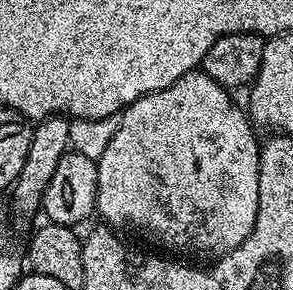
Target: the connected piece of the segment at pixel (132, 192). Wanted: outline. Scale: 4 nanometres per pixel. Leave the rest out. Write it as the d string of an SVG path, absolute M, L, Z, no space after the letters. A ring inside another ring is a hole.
M201 70L189 71L184 77L180 77L180 81L176 81L172 85L168 85L168 89L160 89L151 95L141 95L136 102L130 104L125 111L121 112L118 120L118 128L116 133L112 133L112 141L108 141L108 149L104 149L104 153L96 161L98 164L98 205L97 214L103 215L105 226L111 229L117 229L119 232L135 231L142 239L147 239L150 243L155 243L155 248L161 249L166 253L178 253L174 251L191 251L194 255L210 255L209 257L217 257L227 255L232 249L236 249L248 237L248 233L252 233L252 225L256 225L256 213L258 212L258 153L260 150L260 140L254 136L255 128L252 126L251 120L248 118L247 112L242 111L236 104L230 100L231 92L227 88L221 87L216 81L212 81L212 77L202 74Z

